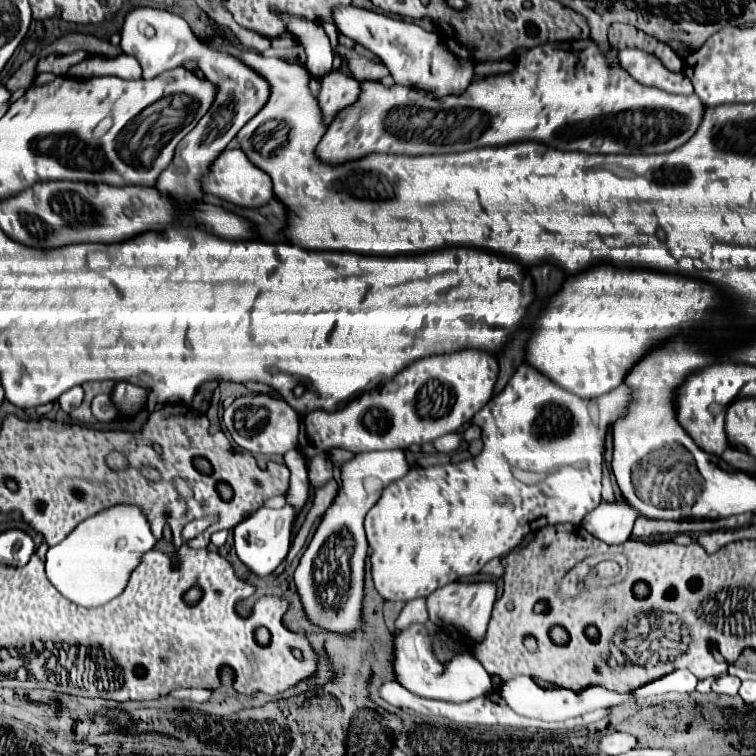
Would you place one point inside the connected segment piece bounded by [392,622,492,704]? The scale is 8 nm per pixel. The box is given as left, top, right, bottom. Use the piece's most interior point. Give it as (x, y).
(416, 667)

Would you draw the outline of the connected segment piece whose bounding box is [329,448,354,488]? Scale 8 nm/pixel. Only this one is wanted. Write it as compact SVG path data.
M334 448L330 452L329 458L332 461L333 464L333 474L334 474L334 479L338 483L338 487L341 488L341 471L340 467L341 464L349 461L354 457L354 454L341 448Z

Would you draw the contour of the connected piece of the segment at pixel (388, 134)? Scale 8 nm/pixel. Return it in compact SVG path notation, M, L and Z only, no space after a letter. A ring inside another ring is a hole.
M592 40L536 46L518 56L514 72L472 82L466 88L466 94L446 98L434 98L428 92L398 84L388 88L378 82L362 82L362 98L350 106L350 110L338 114L330 124L316 148L316 156L326 164L342 166L368 154L446 154L466 152L480 146L506 146L522 140L536 140L556 150L578 150L588 154L660 154L688 142L704 112L700 98L696 94L676 96L634 82L634 78L618 66L616 54L616 50L610 50L608 56L602 56ZM596 138L602 138L600 146L594 144Z

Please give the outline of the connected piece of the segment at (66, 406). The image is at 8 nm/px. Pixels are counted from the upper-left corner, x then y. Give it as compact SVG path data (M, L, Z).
M80 386L70 388L68 392L64 392L64 394L58 398L60 408L62 408L66 414L70 414L74 408L78 408L78 406L82 404L82 400L84 400L84 390L82 390Z

